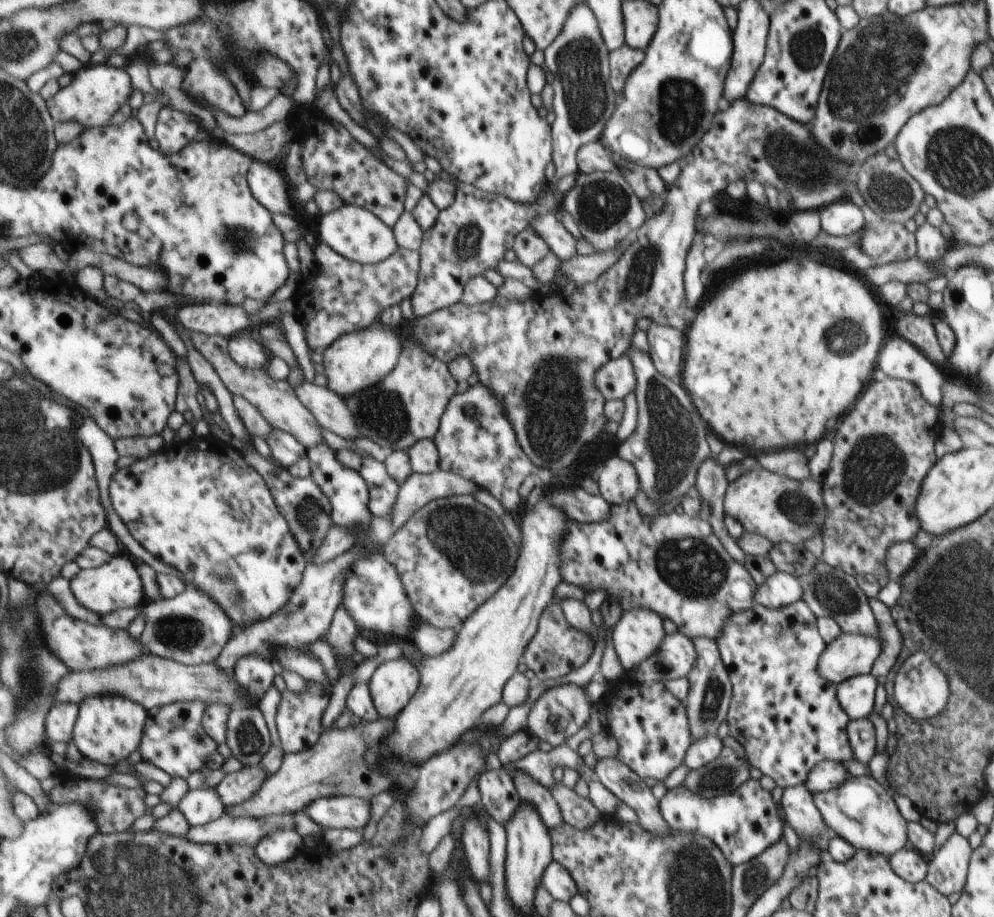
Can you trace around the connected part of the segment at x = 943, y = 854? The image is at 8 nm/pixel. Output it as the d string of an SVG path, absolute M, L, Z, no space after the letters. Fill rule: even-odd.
M953 832L939 850L929 855L931 860L924 880L945 896L961 892L972 852L969 841Z

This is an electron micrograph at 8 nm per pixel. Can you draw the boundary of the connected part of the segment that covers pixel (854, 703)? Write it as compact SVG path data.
M869 675L851 677L836 686L838 702L849 718L867 717L873 710L875 680Z

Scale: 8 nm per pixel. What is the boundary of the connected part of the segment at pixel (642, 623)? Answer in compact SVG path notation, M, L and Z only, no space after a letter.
M649 609L621 613L612 627L612 645L623 672L633 671L659 650L665 633L662 620Z

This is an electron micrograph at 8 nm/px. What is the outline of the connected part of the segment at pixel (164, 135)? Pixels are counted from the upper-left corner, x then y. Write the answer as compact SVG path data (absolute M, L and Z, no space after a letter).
M167 104L159 111L155 137L161 151L168 155L177 154L193 140L199 139L200 130L200 122L195 115Z

